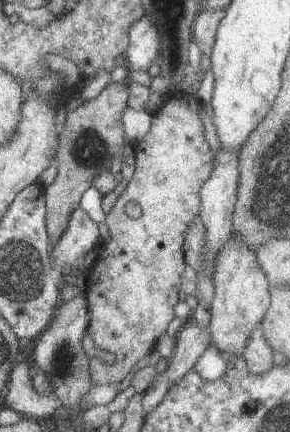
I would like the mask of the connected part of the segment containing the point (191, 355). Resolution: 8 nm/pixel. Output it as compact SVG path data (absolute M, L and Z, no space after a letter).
M189 319L177 333L170 365L166 370L169 387L175 380L181 380L189 370L193 370L199 358L212 346L209 327L202 329L197 321Z

